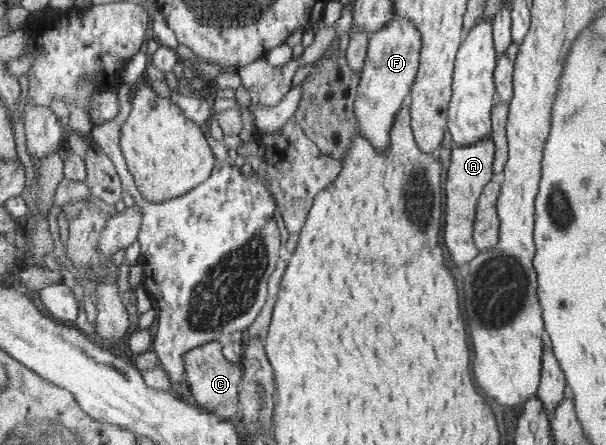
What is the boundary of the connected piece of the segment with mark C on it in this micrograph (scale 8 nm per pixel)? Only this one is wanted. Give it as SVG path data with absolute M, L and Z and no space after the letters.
M208 342L206 345L198 346L185 354L187 383L191 389L193 403L207 413L215 413L222 418L234 418L240 411L241 386L243 382L243 368L236 365L225 356L225 347L219 342Z

